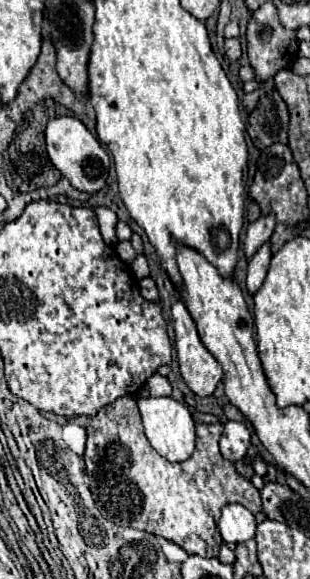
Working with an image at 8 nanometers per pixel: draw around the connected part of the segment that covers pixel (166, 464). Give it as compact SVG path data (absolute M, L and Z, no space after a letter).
M123 396L103 406L87 426L87 448L83 456L99 512L119 526L163 536L187 554L215 558L222 544L216 522L221 508L237 502L245 504L253 514L261 512L259 490L219 452L221 434L221 424L197 424L197 448L193 456L183 464L173 464L159 456L147 442L133 396Z

